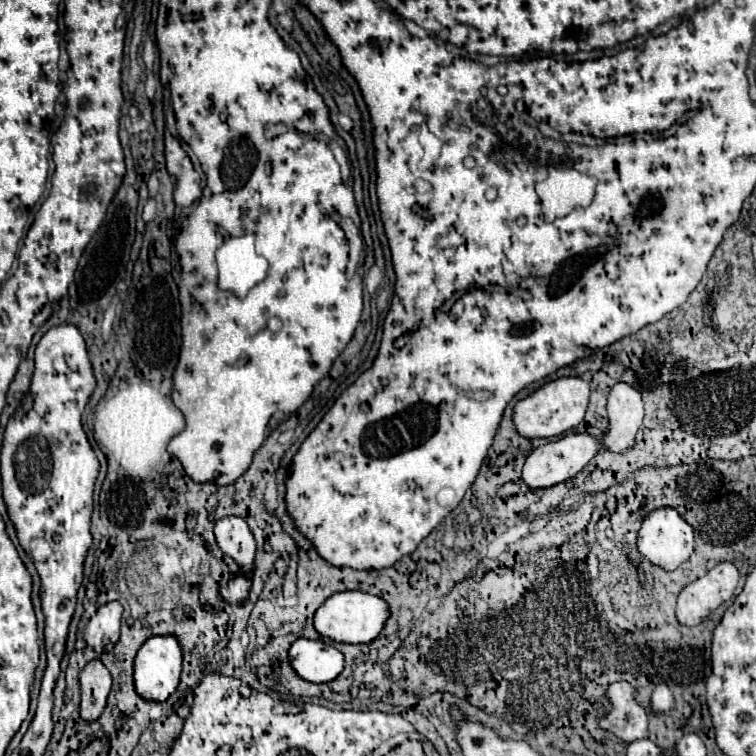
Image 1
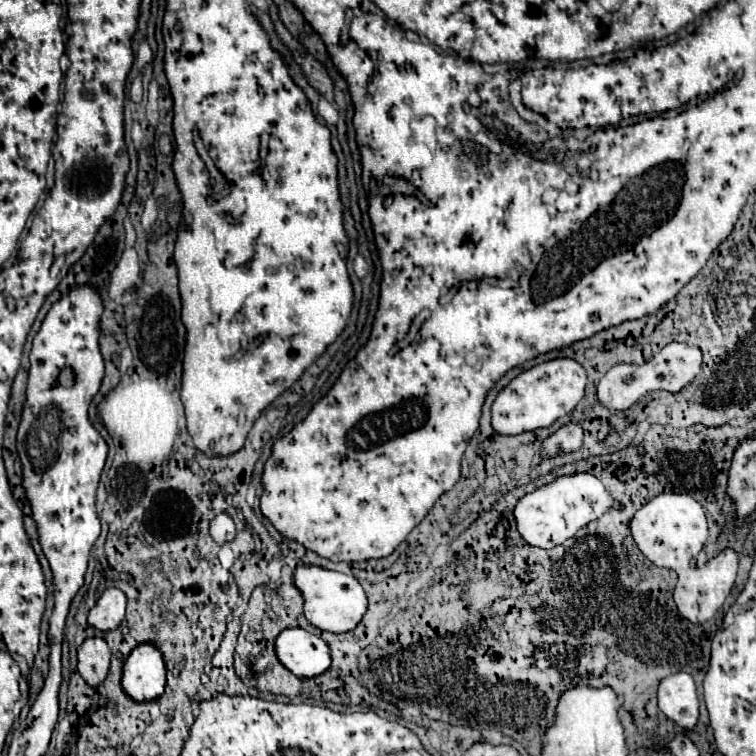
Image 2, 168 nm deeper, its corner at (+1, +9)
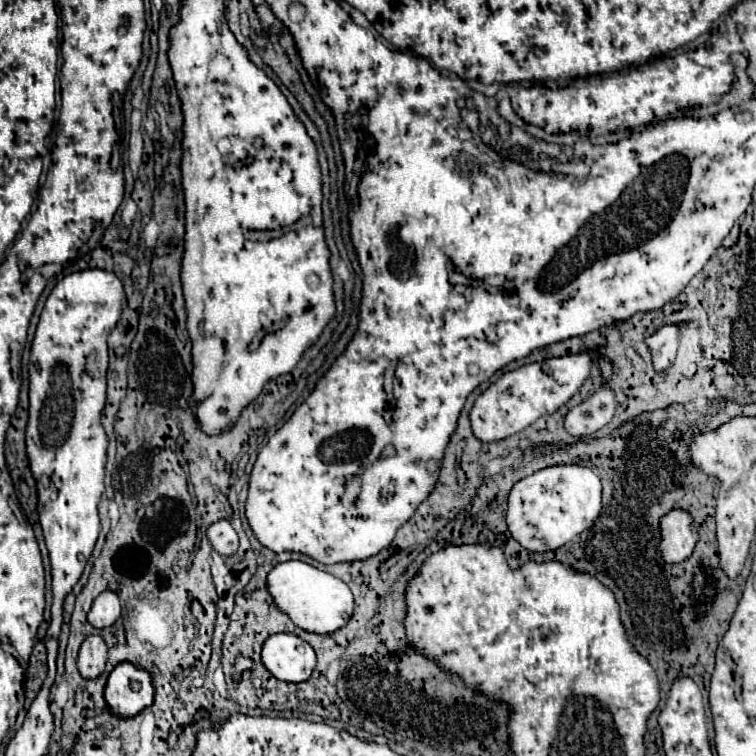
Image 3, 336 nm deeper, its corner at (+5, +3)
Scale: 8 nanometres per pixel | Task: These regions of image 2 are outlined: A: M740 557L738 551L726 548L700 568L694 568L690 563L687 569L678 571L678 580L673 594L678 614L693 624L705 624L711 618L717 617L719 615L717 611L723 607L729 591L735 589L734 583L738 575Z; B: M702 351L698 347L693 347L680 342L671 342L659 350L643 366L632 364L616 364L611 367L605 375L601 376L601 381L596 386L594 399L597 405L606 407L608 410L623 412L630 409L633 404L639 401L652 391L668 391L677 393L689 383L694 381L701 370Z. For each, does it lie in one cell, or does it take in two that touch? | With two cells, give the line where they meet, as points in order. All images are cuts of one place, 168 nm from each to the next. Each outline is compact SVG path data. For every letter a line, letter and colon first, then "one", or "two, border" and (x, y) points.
A: one
B: one

